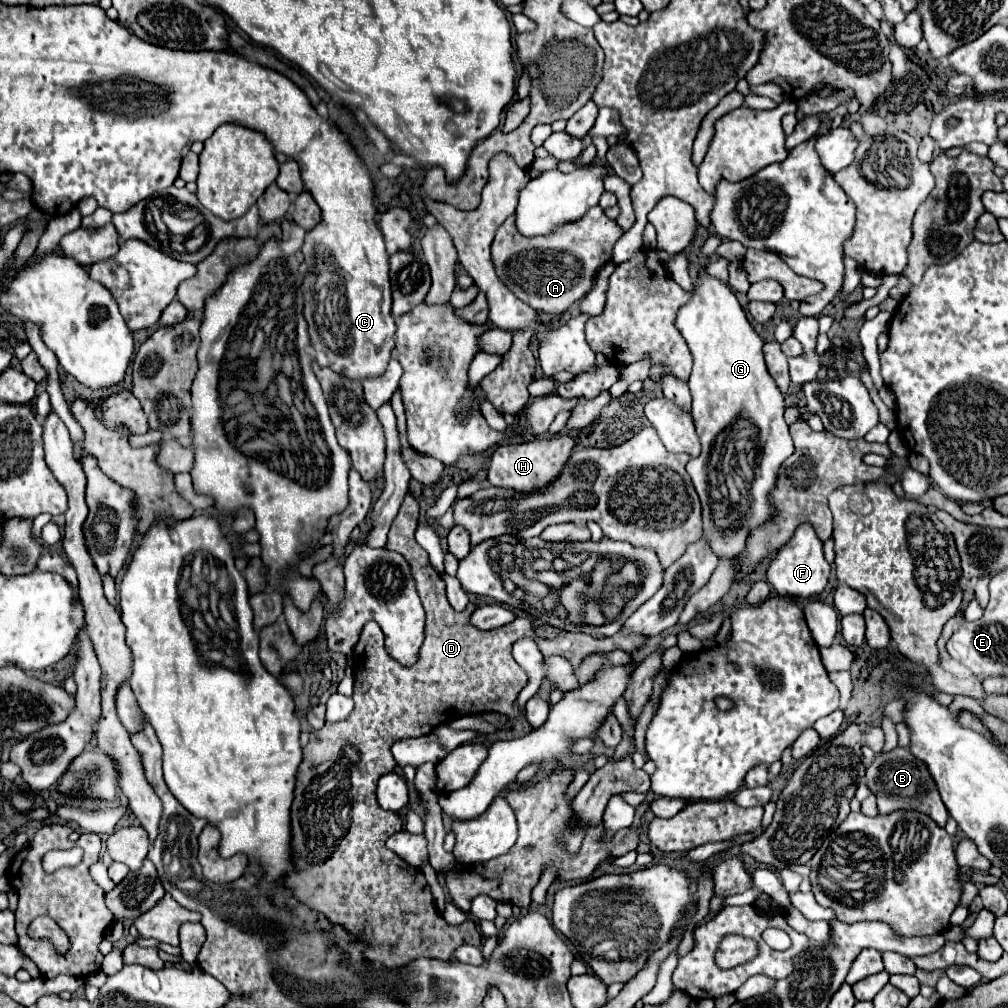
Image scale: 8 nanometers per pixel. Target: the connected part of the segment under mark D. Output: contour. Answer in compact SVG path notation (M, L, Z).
M408 492L396 520L392 522L388 544L386 548L402 554L406 562L412 568L412 576L416 582L416 590L420 594L422 606L426 610L426 640L420 648L420 658L412 668L404 668L396 664L386 648L384 648L384 634L374 622L366 622L360 634L358 644L354 646L354 710L346 720L340 722L326 722L324 728L314 730L310 734L310 742L304 748L304 758L296 772L296 788L294 788L294 800L290 808L290 850L292 850L292 862L296 866L294 872L280 878L280 886L288 888L292 892L292 898L300 904L306 904L310 910L324 914L332 924L344 926L348 932L354 932L358 936L364 936L368 942L368 948L364 950L364 958L372 962L380 962L386 968L402 968L408 962L416 958L438 958L438 960L450 960L454 950L462 944L480 946L482 934L474 926L474 922L468 920L464 926L450 926L440 912L434 908L432 892L426 884L424 874L420 874L418 868L412 868L404 864L392 850L386 848L388 836L394 832L400 832L404 828L402 816L396 812L382 810L376 800L376 782L382 774L392 772L396 766L396 760L392 758L392 744L406 738L418 738L434 732L434 726L444 724L450 720L450 716L460 718L464 714L478 716L486 712L500 712L510 720L516 720L524 716L524 708L516 708L516 698L520 690L526 686L526 672L518 666L518 662L512 658L512 644L520 638L532 638L540 652L544 656L564 656L568 662L572 662L574 670L582 664L586 656L602 654L610 650L628 650L636 652L644 646L646 640L640 640L640 636L624 636L618 632L616 636L608 638L594 638L580 632L566 632L556 636L554 640L546 640L536 636L534 624L528 618L518 618L510 626L502 630L490 630L482 632L476 626L470 624L470 616L476 610L476 604L470 604L464 612L452 610L452 606L446 600L444 594L444 580L442 576L432 568L428 560L428 552L416 544L414 530L418 526L420 508L414 496Z

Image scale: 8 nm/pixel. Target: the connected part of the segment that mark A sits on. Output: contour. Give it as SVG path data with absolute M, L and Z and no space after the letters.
M600 206L590 208L586 212L584 218L570 222L570 224L562 224L556 226L550 234L544 236L522 236L516 230L516 216L506 218L506 222L496 230L496 238L492 242L492 260L496 266L496 272L500 276L500 280L528 306L532 306L534 310L542 312L542 314L550 314L550 316L560 316L564 310L568 310L574 302L578 302L588 288L592 288L592 280L596 270L604 264L610 262L612 258L612 248L616 244L616 240L622 236L622 230L618 228L618 224L614 220L610 220L604 210Z

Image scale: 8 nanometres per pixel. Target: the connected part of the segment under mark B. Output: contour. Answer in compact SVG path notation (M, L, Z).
M898 746L888 754L876 756L872 766L866 770L866 784L872 790L872 794L876 794L876 798L878 798L880 814L888 814L892 810L914 808L914 810L928 814L932 820L936 820L936 824L940 824L940 826L946 824L948 810L944 808L940 794L936 792L936 784L934 784L932 776L928 776L924 764L920 764L920 760L916 760L908 752L908 748Z

